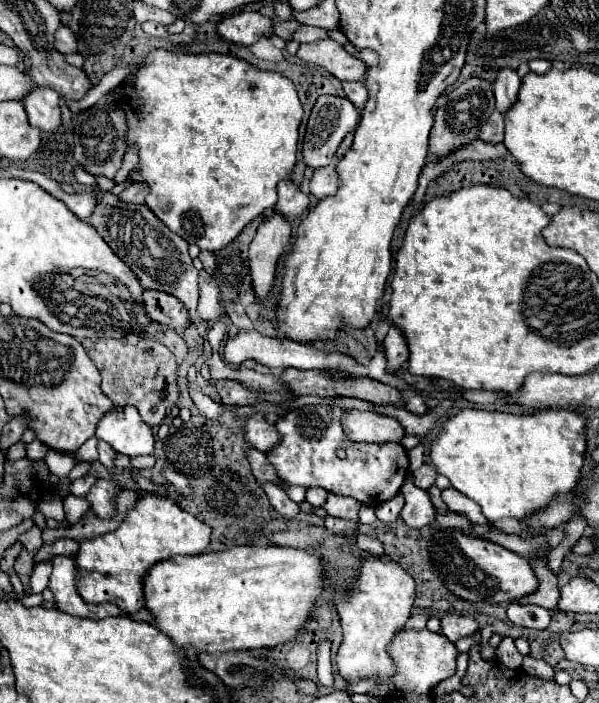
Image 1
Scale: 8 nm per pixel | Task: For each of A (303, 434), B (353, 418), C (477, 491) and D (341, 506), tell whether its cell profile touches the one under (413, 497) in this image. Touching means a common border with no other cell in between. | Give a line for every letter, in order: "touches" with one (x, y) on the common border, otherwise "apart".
A: touches (403, 482)
B: apart
C: apart
D: apart

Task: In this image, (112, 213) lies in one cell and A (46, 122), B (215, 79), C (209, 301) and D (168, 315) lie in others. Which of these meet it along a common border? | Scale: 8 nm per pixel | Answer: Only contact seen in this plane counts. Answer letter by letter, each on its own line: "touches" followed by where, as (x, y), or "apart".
A: apart
B: touches (165, 224)
C: touches (198, 297)
D: touches (175, 298)

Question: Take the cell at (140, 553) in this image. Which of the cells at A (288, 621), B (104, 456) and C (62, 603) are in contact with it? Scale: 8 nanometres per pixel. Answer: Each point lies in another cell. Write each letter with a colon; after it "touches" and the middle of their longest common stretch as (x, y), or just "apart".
A: touches (157, 562)
B: apart
C: touches (86, 600)

